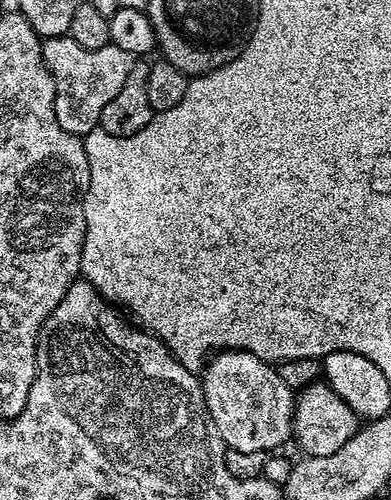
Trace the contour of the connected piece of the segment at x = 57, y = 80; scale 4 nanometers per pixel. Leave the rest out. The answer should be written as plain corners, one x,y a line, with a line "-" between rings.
69,35
45,38
42,58
56,87
56,119
64,131
79,135
99,128
104,107
108,107
120,87
124,87
124,79
128,79
128,71
132,71
136,60
135,54
111,44
99,49
85,49

